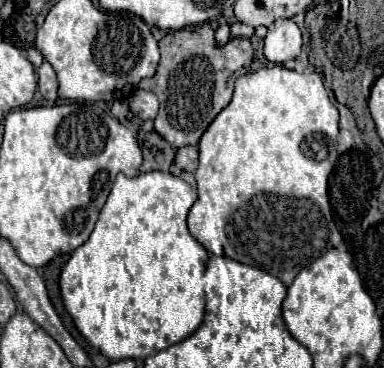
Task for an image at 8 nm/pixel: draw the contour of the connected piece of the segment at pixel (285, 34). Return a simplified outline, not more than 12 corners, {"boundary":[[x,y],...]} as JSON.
{"boundary":[[293,20],[267,28],[265,58],[283,64],[301,52],[301,30]]}

